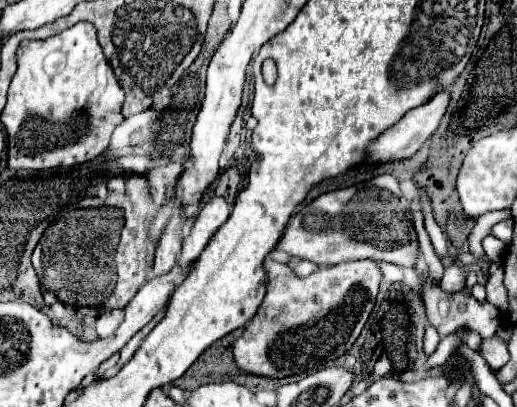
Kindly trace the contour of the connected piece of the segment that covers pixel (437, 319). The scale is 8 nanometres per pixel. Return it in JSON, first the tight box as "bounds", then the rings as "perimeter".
{"bounds":[424,279,496,339],"perimeter":[[[426,279],[424,303],[428,321],[436,327],[440,337],[454,333],[462,325],[480,333],[484,339],[492,337],[496,331],[496,307],[486,305],[480,309],[480,303],[464,291],[448,295],[436,283]]]}

